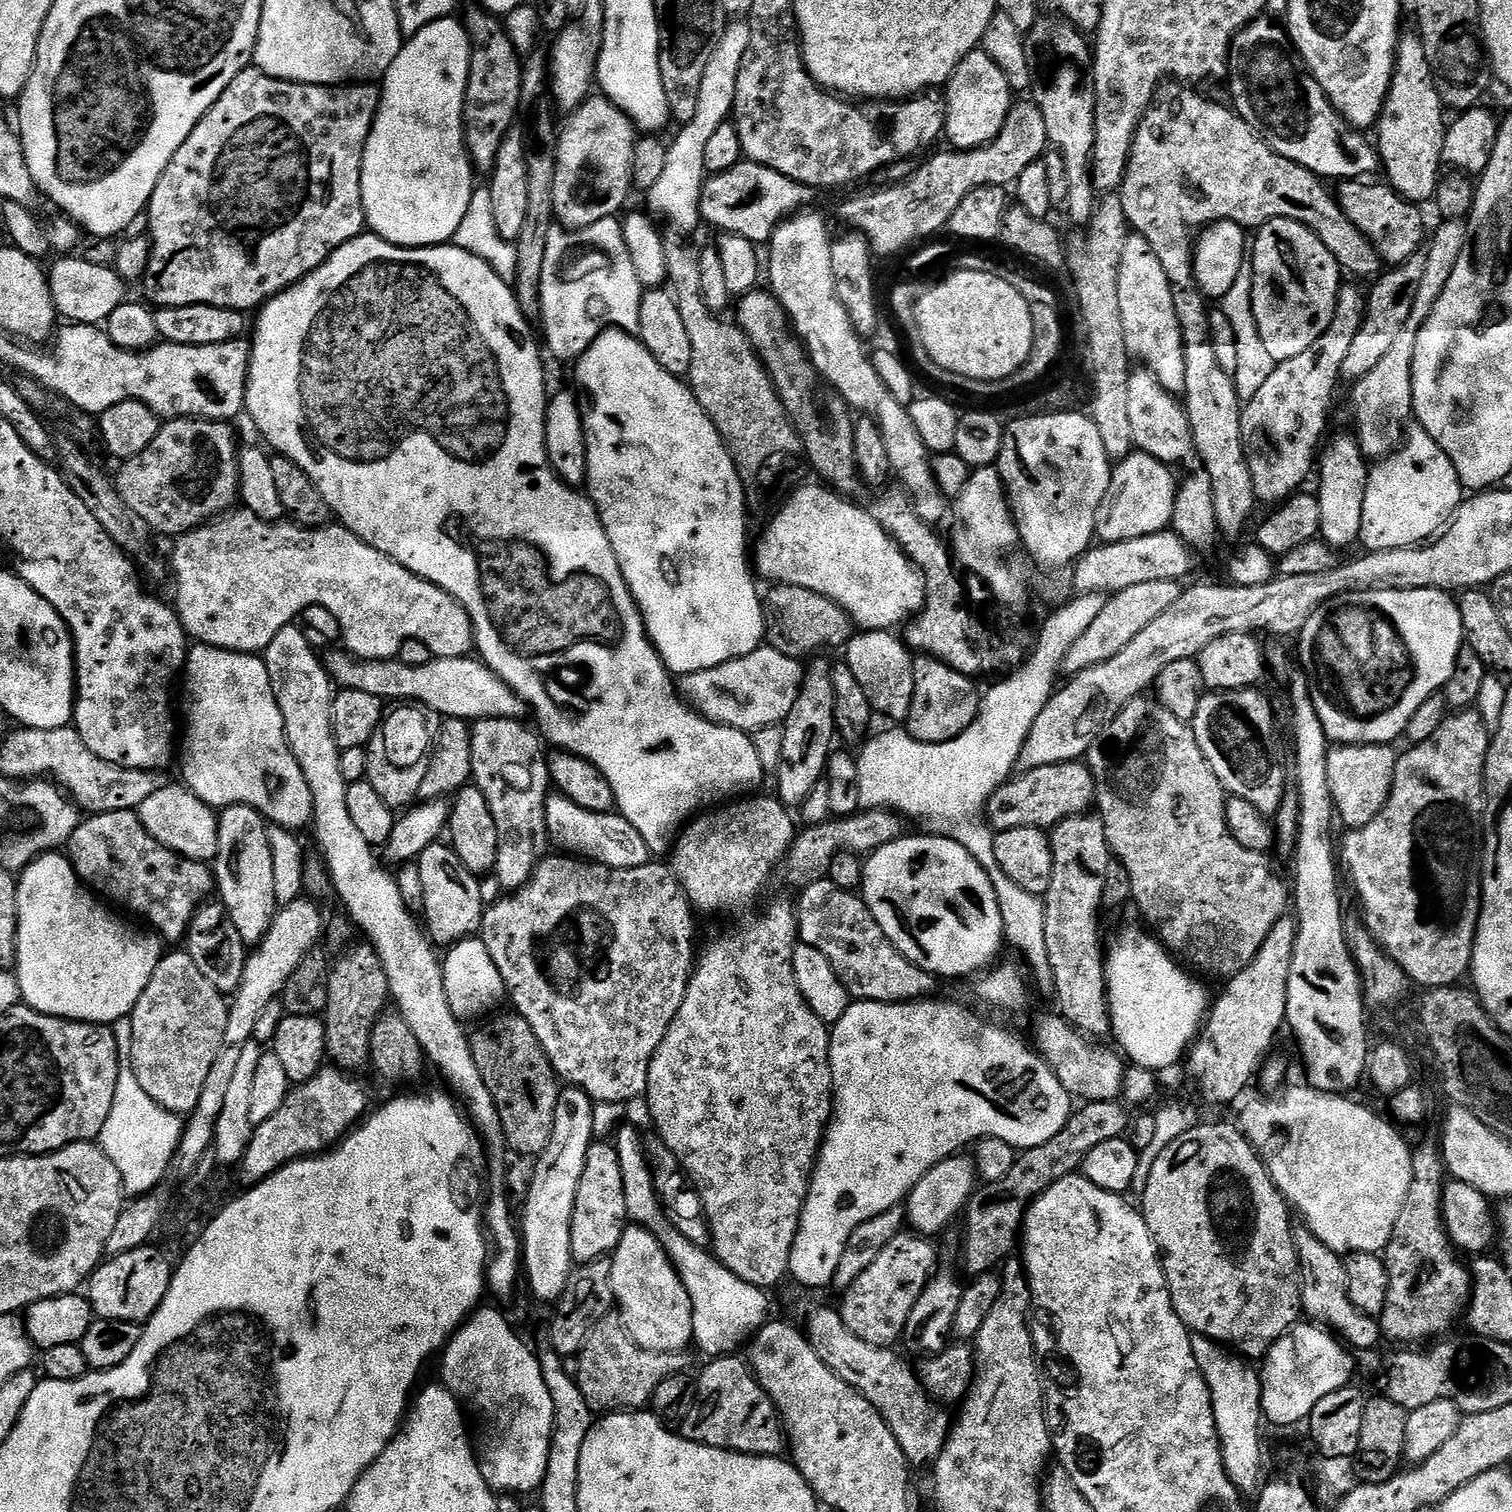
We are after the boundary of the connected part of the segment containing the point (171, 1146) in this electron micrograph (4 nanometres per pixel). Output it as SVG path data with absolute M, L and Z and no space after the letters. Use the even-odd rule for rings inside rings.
M125 1018L114 1025L116 1041L120 1047L120 1073L118 1086L114 1094L114 1106L110 1106L110 1118L106 1118L106 1126L102 1126L98 1137L99 1147L118 1166L118 1174L124 1183L125 1193L129 1197L139 1198L151 1193L152 1188L160 1184L163 1176L169 1175L176 1147L184 1133L185 1121L175 1112L168 1112L142 1086L138 1086L138 1078L134 1078L132 1069L132 1021Z

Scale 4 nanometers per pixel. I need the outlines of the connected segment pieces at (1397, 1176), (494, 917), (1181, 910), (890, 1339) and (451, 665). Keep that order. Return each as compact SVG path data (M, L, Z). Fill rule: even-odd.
M1285 1087L1279 1094L1265 1095L1268 1096L1265 1100L1250 1101L1240 1112L1238 1127L1268 1168L1276 1189L1295 1211L1297 1208L1304 1215L1303 1223L1308 1231L1313 1232L1331 1252L1383 1253L1394 1234L1394 1222L1398 1222L1398 1214L1402 1214L1410 1190L1413 1149L1404 1145L1395 1132L1397 1129L1387 1119L1384 1121L1375 1116L1366 1105L1355 1104L1344 1094L1303 1087Z
M549 854L540 861L527 884L515 889L514 895L508 894L485 907L484 923L480 925L479 935L482 937L490 958L498 968L507 988L507 999L511 1002L515 1014L530 1024L546 1058L551 1064L551 1071L565 1085L581 1088L597 1105L628 1104L645 1095L648 1091L648 1075L650 1062L662 1046L662 1038L670 1030L678 1010L682 1006L682 998L686 998L688 983L698 959L696 948L696 920L692 903L684 893L684 887L676 878L676 873L664 862L649 862L637 868L607 868L605 864L589 862L583 858L573 858L568 854Z
M1144 694L1134 697L1109 722L1108 729L1096 739L1094 746L1090 746L1086 763L1092 772L1092 777L1096 780L1094 804L1097 809L1100 807L1098 815L1106 830L1109 850L1112 851L1118 864L1121 864L1119 867L1122 871L1130 874L1131 903L1136 904L1137 910L1144 915L1145 922L1143 921L1143 923L1151 929L1156 939L1173 956L1179 958L1185 965L1191 966L1197 973L1205 972L1205 974L1200 973L1205 977L1224 976L1223 978L1231 978L1237 976L1242 970L1246 970L1246 966L1250 966L1250 962L1254 962L1254 958L1262 950L1262 944L1266 942L1266 936L1270 934L1270 930L1274 930L1276 923L1289 911L1290 888L1289 885L1288 888L1284 885L1283 878L1272 869L1272 864L1268 861L1269 857L1265 853L1246 850L1246 846L1238 846L1238 842L1234 842L1234 834L1230 834L1230 830L1226 826L1224 787L1218 782L1214 770L1210 770L1191 727L1185 721L1174 718L1174 714L1170 714L1170 710L1166 710L1166 706L1162 706L1159 699L1147 700L1148 698Z
M908 1234L895 1236L890 1242L890 1246L883 1248L878 1254L878 1258L874 1262L870 1262L870 1266L860 1275L858 1282L854 1282L848 1291L843 1293L841 1300L844 1301L838 1304L839 1314L849 1330L858 1338L862 1338L862 1342L875 1348L892 1348L895 1340L899 1341L903 1337L906 1322L910 1318L922 1290L938 1268L936 1248L932 1244L935 1243L928 1238L913 1238Z
M347 651L332 652L322 663L329 676L340 688L353 688L374 694L385 702L415 702L437 712L441 718L475 722L484 719L510 719L523 717L526 705L511 688L506 686L483 662L468 656L433 658L426 666L411 668L400 659L358 660Z

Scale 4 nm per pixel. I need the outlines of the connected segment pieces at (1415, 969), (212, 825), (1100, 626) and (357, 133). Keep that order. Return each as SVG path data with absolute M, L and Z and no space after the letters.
M1456 710L1445 715L1442 726L1426 742L1413 744L1407 750L1401 751L1396 757L1394 782L1389 792L1388 801L1384 809L1365 828L1345 831L1344 841L1338 844L1338 864L1343 875L1352 879L1352 888L1360 899L1361 908L1358 909L1362 923L1368 929L1368 935L1377 941L1384 953L1400 967L1401 972L1408 977L1413 985L1423 990L1433 988L1451 988L1459 985L1460 980L1469 975L1472 967L1472 951L1476 941L1476 927L1480 917L1480 874L1478 865L1482 860L1482 821L1486 807L1486 793L1484 791L1484 767L1488 761L1488 746L1490 743L1490 728L1484 725L1482 717L1476 710Z
M165 783L154 794L150 794L146 802L140 804L138 815L142 826L146 826L148 833L158 838L162 846L186 860L215 861L220 845L217 813L203 804L188 787L177 784Z
M1163 580L1162 582L1142 582L1138 586L1129 586L1128 589L1121 592L1113 592L1105 599L1102 606L1102 614L1090 622L1086 634L1070 646L1070 652L1064 658L1062 672L1065 677L1071 678L1077 676L1082 670L1090 670L1090 666L1098 666L1118 650L1123 650L1143 630L1145 626L1150 626L1154 618L1159 618L1178 602L1182 591L1181 581Z
M249 66L240 72L238 78L234 78L234 82L226 86L218 102L214 102L214 106L206 110L198 126L190 130L190 138L186 138L186 142L178 146L178 154L170 158L170 166L162 170L162 178L158 178L158 186L154 186L154 194L148 199L147 235L152 241L152 249L150 266L146 266L142 281L144 292L148 295L147 303L156 308L205 304L248 314L251 313L251 308L259 309L278 293L291 288L303 276L310 275L318 266L322 266L322 262L326 262L326 258L334 254L338 246L365 235L362 158L372 124L376 120L376 112L380 109L380 93L381 89L372 82L353 82L347 86L299 84L293 80L279 80L268 76L255 66Z

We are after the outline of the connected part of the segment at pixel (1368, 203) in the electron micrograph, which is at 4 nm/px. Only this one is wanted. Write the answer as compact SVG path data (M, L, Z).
M1363 179L1339 181L1334 188L1336 201L1339 202L1340 209L1344 211L1346 218L1350 218L1350 222L1354 222L1354 226L1358 226L1358 230L1362 230L1362 234L1366 234L1366 238L1370 238L1374 250L1378 250L1380 259L1385 265L1395 266L1406 262L1415 252L1421 251L1426 240L1424 216L1420 213L1423 212L1421 205L1412 204L1406 198L1402 198L1387 183L1368 183L1372 182L1365 182Z

